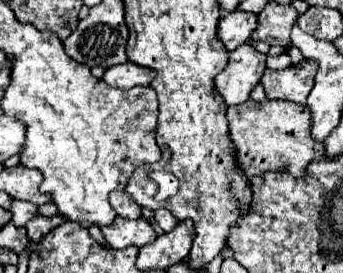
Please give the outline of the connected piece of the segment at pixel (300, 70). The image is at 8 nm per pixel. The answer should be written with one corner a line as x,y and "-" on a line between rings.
303,60
285,70
265,70
261,84
265,88
267,98
289,100
295,104
305,104
307,96
313,88
313,76
317,72
317,64
313,60

